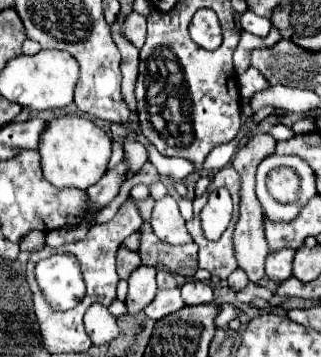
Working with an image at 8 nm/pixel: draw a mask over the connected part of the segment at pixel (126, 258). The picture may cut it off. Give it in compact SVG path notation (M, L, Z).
M119 245L119 251L117 251L117 273L119 273L119 277L127 279L131 275L131 271L137 269L139 265L141 265L139 253L127 249L125 245Z

